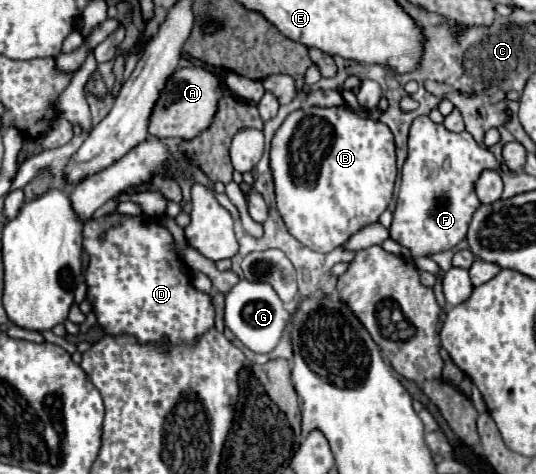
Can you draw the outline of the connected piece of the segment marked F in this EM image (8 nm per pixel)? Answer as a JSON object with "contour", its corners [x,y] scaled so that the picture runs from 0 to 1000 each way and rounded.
{"contour":[[[780,245],[765,270],[761,333],[750,354],[750,392],[739,422],[728,502],[754,519],[769,549],[799,544],[858,515],[869,502],[881,451],[896,439],[884,388],[899,359],[940,359],[940,346],[869,274],[851,283],[832,274],[828,262],[810,262],[799,245]]]}

